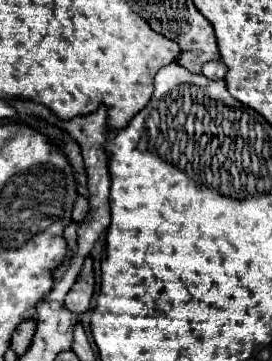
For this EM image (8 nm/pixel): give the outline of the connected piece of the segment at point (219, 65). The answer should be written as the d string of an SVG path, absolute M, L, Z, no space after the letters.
M217 60L217 62L207 62L203 64L203 74L209 78L209 80L223 80L225 74L227 74L227 66L225 62Z

